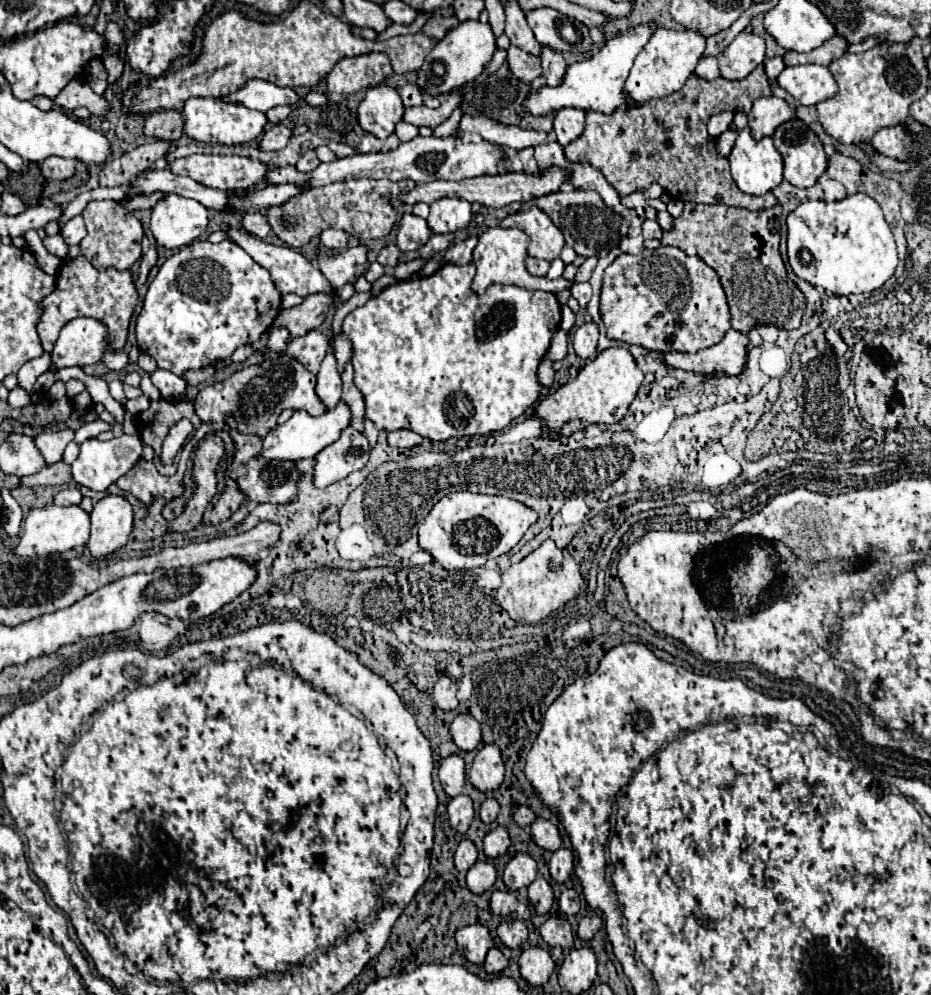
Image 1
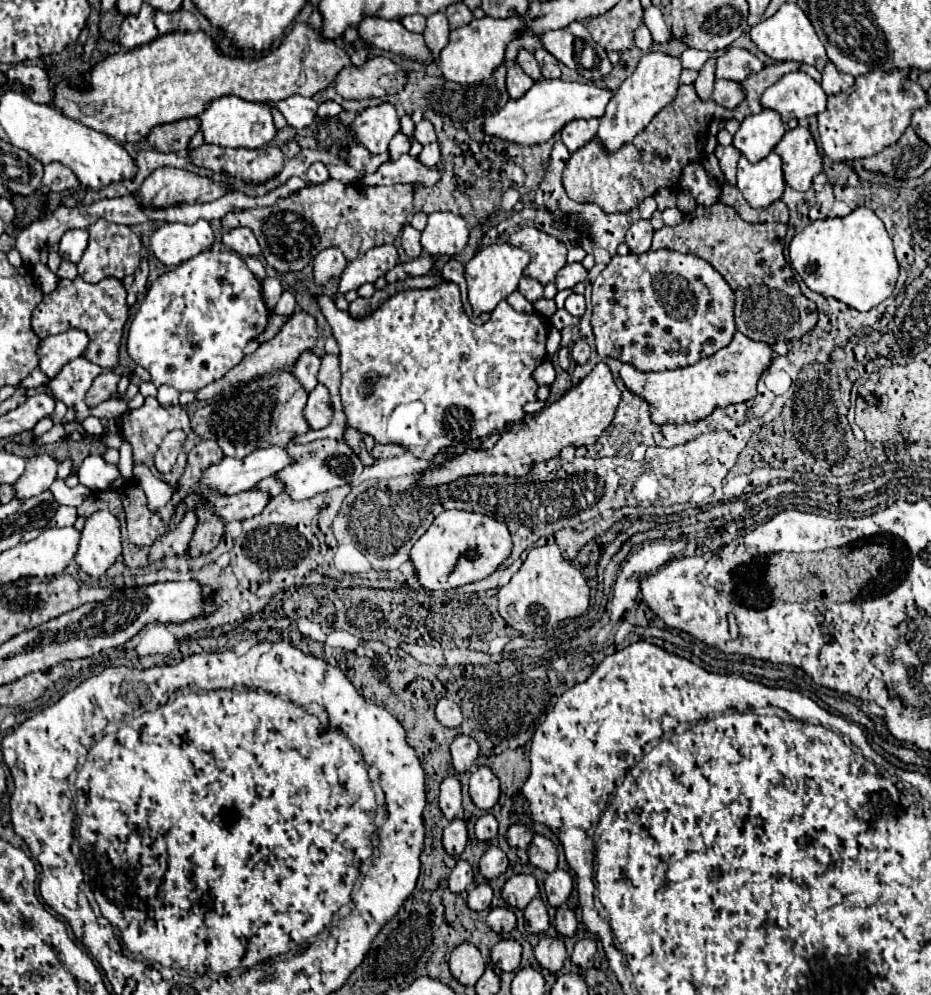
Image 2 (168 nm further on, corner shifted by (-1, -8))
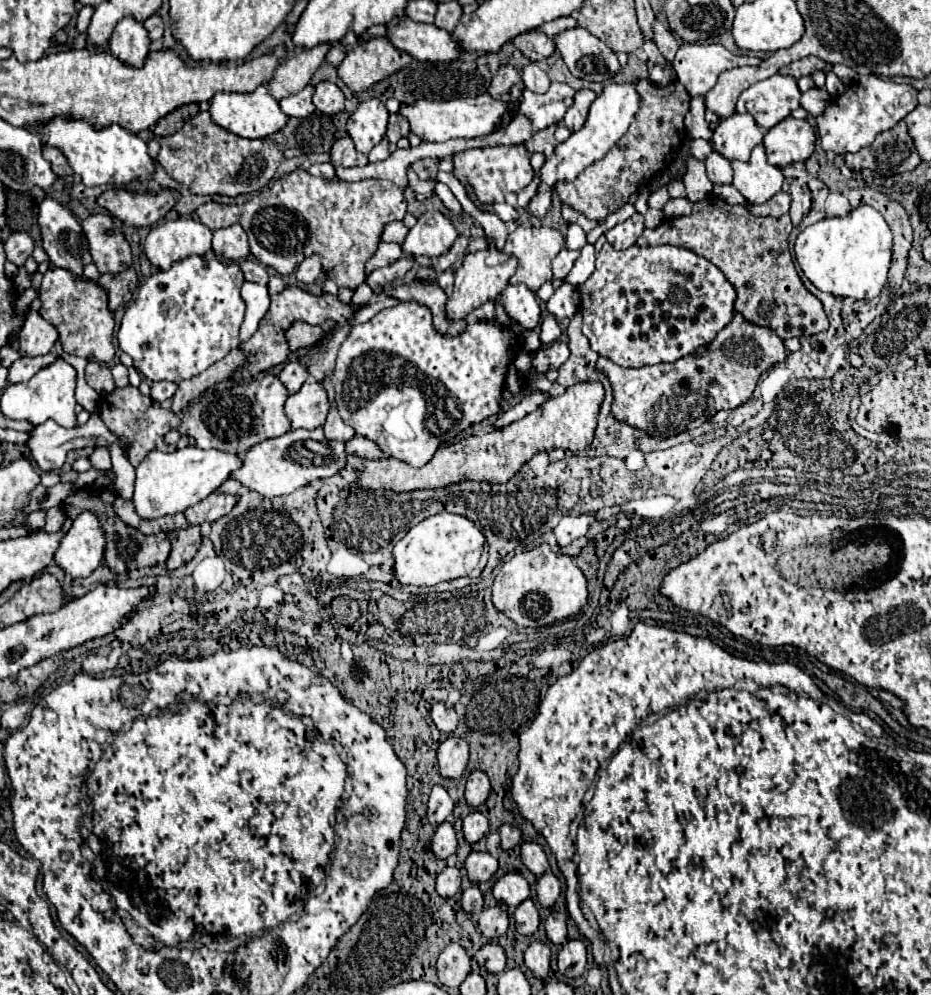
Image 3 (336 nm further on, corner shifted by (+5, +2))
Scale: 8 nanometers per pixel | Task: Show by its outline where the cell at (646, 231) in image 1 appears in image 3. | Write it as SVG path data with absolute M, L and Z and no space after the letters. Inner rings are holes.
M635 212L629 220L617 224L615 228L611 228L609 232L605 232L607 242L615 248L615 250L627 250L629 246L633 246L637 242L637 238L643 232L643 216L639 212Z

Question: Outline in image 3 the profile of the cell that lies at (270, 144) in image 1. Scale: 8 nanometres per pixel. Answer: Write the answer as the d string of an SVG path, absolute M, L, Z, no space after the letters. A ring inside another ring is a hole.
M199 112L195 118L185 122L181 130L159 140L157 160L165 172L189 188L191 194L221 194L239 196L249 192L259 192L265 188L279 166L281 150L271 138L247 140L231 134L217 126L207 112Z

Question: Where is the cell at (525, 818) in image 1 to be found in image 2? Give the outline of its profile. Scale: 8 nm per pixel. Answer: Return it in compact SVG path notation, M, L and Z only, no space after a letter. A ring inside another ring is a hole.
M513 824L507 832L507 842L509 846L515 846L515 848L527 848L533 840L533 832L523 826L523 824Z

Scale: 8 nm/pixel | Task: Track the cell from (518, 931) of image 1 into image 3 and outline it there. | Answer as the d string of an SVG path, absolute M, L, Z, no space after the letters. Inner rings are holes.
M489 942L485 944L477 954L475 954L475 960L479 962L481 968L485 968L487 972L491 974L501 974L505 970L505 952L503 948L497 944L497 942Z

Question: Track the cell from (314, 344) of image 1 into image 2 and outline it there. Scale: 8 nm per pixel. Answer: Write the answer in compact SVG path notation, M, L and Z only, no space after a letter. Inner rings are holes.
M313 350L303 352L303 354L297 358L297 362L293 364L293 374L295 374L295 378L305 386L307 392L311 392L311 390L317 386L319 366L321 366L321 358L319 358Z

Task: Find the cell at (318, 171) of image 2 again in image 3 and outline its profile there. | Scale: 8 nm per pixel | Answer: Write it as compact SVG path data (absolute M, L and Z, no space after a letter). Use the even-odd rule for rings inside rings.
M313 164L313 166L309 168L309 174L319 176L319 178L325 178L325 180L333 180L333 178L337 176L333 164Z

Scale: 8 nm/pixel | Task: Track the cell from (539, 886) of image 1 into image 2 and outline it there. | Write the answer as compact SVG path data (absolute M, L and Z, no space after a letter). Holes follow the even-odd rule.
M535 896L529 902L529 906L525 908L525 920L527 920L527 932L531 934L541 934L549 928L549 914L541 896Z

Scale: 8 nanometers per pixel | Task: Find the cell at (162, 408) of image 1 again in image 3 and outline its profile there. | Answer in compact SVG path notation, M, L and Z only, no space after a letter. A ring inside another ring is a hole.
M133 386L125 388L115 388L111 394L101 396L101 408L99 408L101 420L109 430L115 434L121 434L131 442L131 458L129 462L133 466L139 466L139 462L147 456L151 450L163 450L163 452L173 452L173 446L165 444L165 434L169 430L177 430L181 424L181 418L175 416L171 410L163 410L157 402L153 402L147 396L141 396L141 392Z

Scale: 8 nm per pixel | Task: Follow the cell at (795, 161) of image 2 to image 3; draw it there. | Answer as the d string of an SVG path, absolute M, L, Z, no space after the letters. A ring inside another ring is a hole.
M787 116L765 134L763 146L767 160L785 168L793 162L805 162L813 154L815 132L807 120Z

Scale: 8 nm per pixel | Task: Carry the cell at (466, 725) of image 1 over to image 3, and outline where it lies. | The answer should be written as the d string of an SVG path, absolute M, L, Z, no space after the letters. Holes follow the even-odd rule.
M449 736L437 748L437 764L439 774L443 778L461 778L469 762L469 746L463 738Z

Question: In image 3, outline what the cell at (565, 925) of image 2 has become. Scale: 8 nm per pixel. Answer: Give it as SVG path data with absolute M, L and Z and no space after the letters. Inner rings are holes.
M551 912L551 916L545 920L545 934L549 942L561 946L567 942L567 924L565 916L561 912Z

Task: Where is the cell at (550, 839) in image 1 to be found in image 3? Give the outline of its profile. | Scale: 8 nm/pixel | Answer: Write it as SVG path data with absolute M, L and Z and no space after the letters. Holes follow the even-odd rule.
M527 842L527 844L521 844L521 860L523 864L539 878L543 876L547 870L549 870L549 860L547 860L547 854L543 852L543 848L535 842Z

